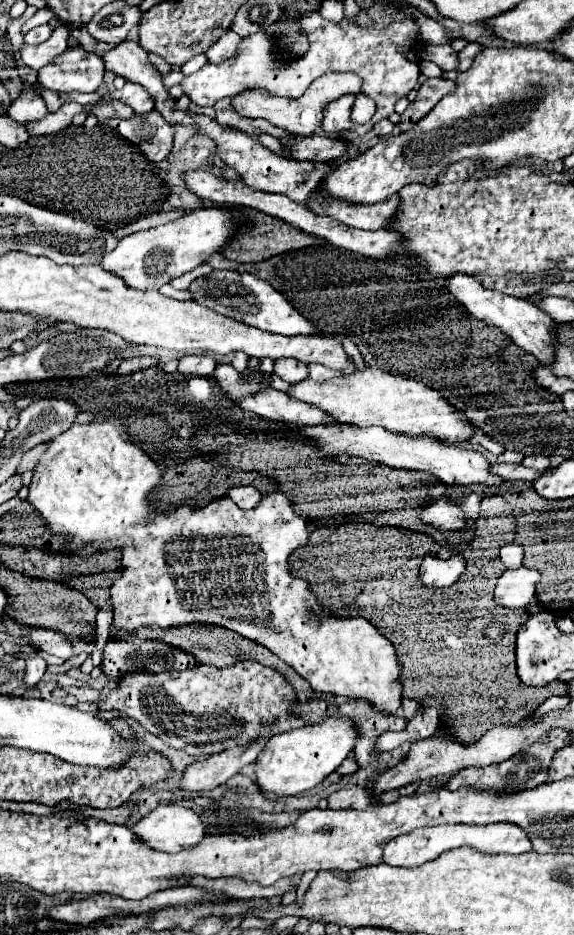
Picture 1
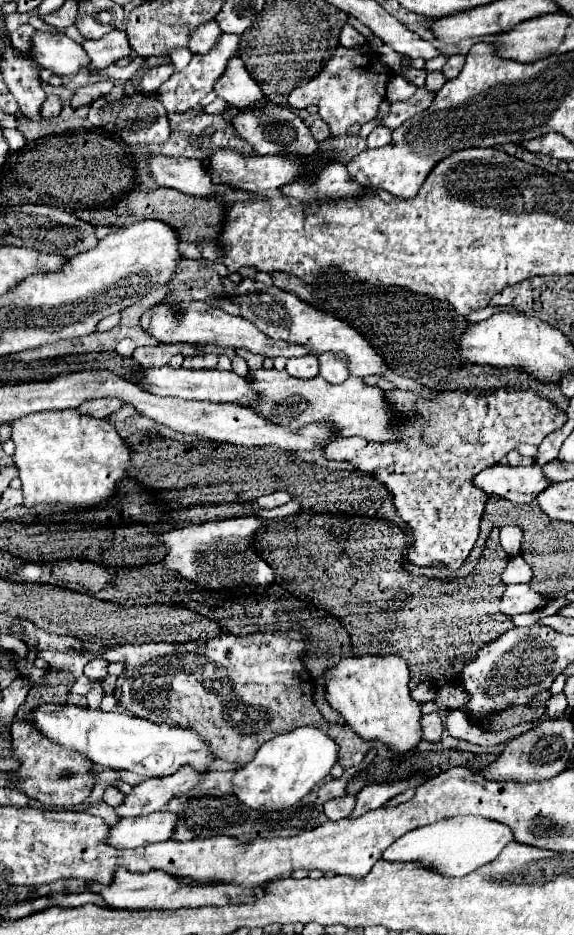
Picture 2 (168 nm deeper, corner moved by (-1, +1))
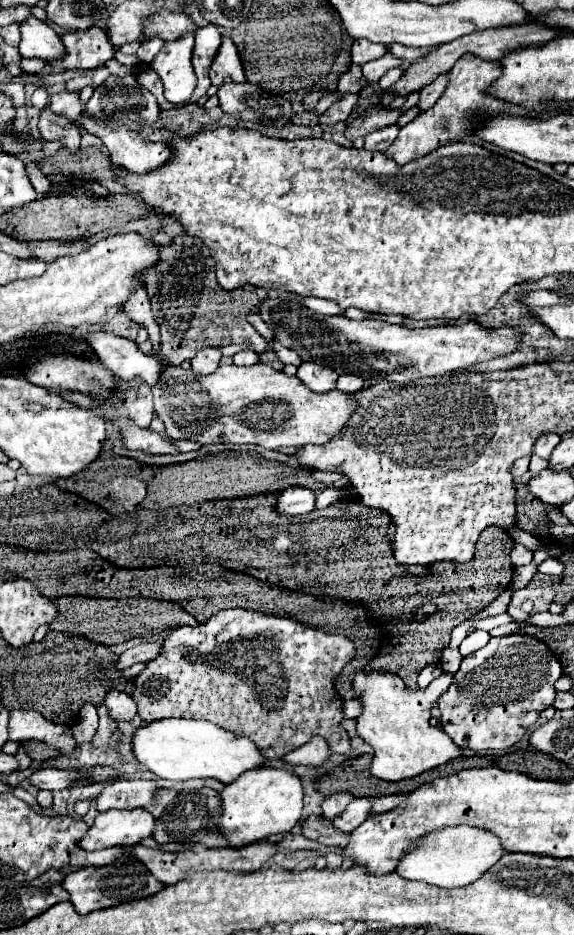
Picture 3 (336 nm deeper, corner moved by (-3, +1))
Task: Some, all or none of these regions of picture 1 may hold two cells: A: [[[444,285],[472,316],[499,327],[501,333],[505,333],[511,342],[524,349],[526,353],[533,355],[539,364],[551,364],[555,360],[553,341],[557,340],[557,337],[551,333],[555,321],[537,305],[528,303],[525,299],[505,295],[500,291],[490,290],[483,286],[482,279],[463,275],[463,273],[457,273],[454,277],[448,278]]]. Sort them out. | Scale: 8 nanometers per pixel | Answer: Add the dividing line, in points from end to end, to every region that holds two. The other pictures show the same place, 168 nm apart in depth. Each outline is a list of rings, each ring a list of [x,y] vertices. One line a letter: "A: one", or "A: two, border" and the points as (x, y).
A: one

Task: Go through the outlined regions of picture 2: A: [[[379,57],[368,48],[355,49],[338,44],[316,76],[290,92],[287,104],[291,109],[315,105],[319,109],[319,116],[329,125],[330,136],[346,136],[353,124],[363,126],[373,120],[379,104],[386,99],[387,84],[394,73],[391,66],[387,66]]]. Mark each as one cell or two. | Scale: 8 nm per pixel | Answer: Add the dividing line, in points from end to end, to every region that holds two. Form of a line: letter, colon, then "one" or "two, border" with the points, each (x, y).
A: one

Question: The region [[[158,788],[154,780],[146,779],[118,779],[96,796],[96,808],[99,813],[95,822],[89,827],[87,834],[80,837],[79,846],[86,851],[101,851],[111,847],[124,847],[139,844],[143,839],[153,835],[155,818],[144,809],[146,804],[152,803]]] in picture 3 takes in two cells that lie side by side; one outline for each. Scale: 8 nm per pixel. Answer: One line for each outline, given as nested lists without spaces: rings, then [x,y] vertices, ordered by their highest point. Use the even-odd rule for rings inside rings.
[[[118,779],[112,784],[105,785],[105,788],[97,794],[96,808],[99,812],[141,808],[152,803],[158,791],[154,780]]]
[[[144,809],[104,810],[95,816],[87,834],[80,837],[79,846],[86,851],[101,851],[111,847],[139,844],[153,835],[155,818]]]

